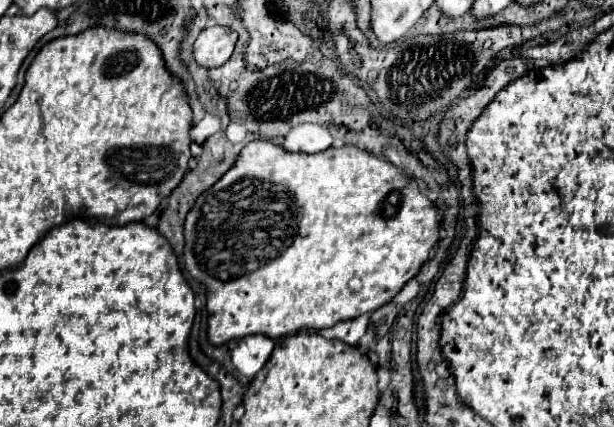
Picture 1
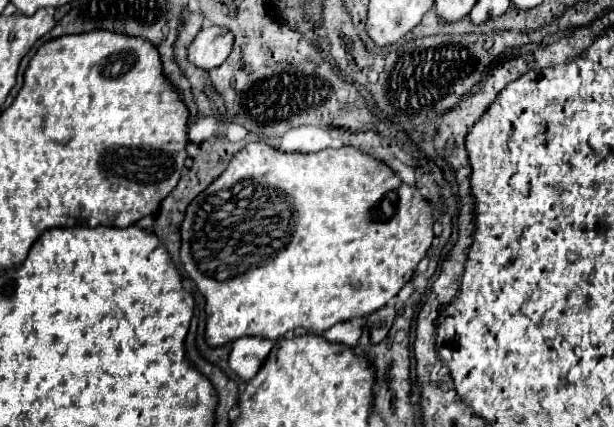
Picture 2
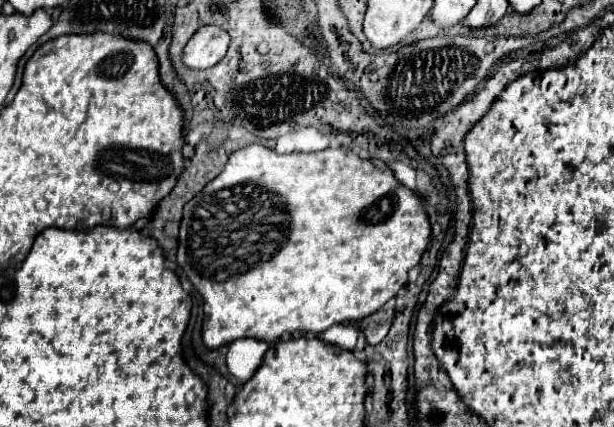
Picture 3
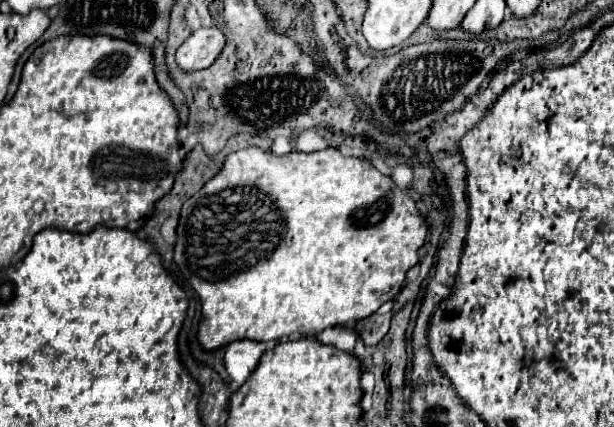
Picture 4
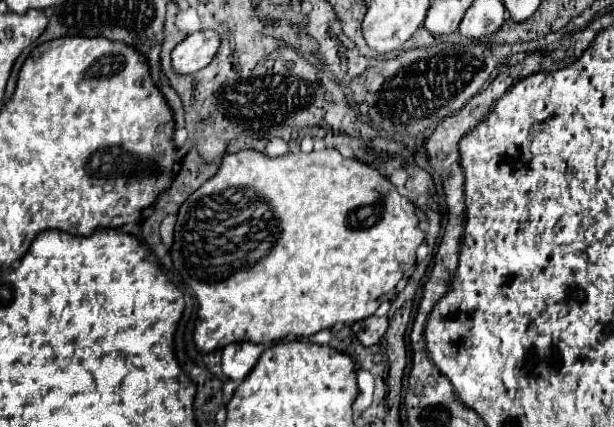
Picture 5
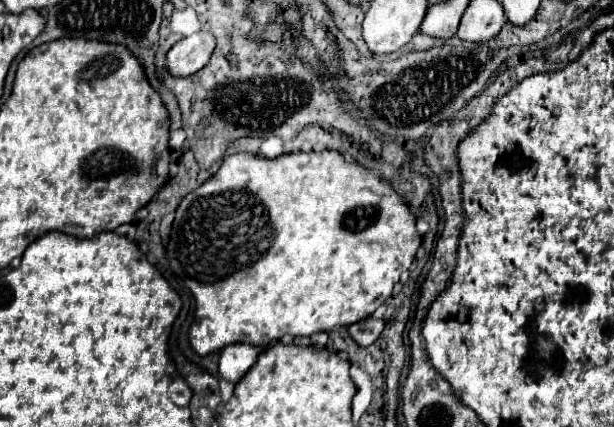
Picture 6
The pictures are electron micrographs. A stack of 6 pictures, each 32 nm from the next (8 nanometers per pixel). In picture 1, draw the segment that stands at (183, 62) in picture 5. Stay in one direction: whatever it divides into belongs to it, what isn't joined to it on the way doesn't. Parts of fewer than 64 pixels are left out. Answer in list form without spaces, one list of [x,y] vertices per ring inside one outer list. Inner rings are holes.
[[[206,26],[194,42],[192,56],[198,66],[204,68],[218,68],[222,66],[234,50],[236,32],[224,26]]]

